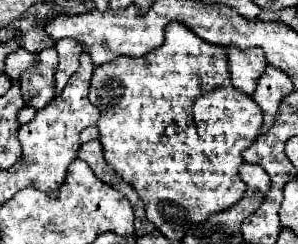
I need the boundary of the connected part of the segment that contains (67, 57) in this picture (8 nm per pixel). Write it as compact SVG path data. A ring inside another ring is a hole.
M65 38L65 40L57 42L55 50L59 52L59 66L57 66L57 74L55 74L55 90L59 94L65 88L71 74L77 72L79 56L83 54L83 46L77 40Z

